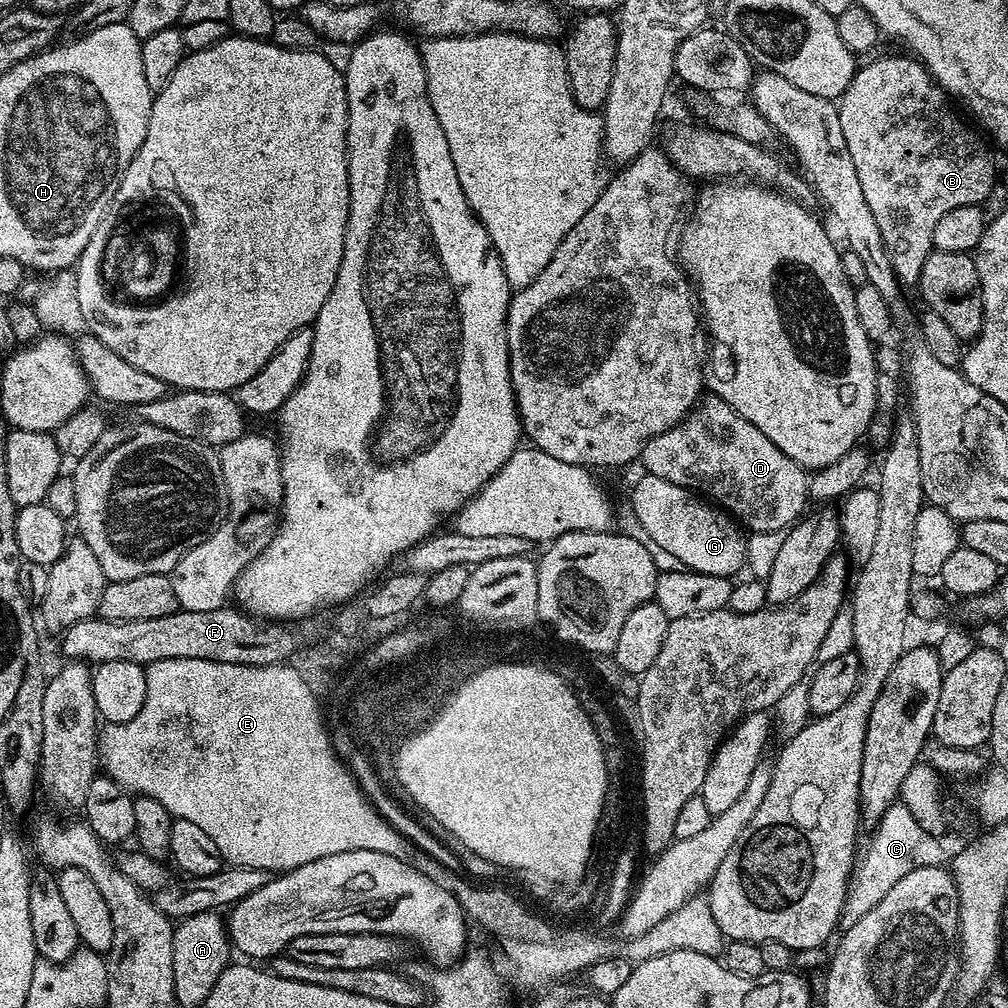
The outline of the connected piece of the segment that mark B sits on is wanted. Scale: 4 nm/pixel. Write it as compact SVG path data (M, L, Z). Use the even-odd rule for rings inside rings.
M911 55L904 56L884 56L881 60L872 60L868 65L857 67L856 77L850 82L850 86L845 90L844 95L839 97L838 107L840 109L840 121L842 122L842 135L846 137L846 147L850 149L850 158L854 158L854 167L858 169L858 179L862 185L862 194L866 197L867 204L870 205L870 214L874 214L874 222L878 222L878 230L882 234L884 249L888 252L890 266L894 266L894 274L901 285L919 285L920 271L926 262L928 253L933 251L932 238L934 236L934 226L938 226L938 221L945 214L950 214L950 210L958 210L958 206L983 205L984 199L992 192L992 187L998 184L998 167L992 161L992 156L988 153L989 145L979 140L962 121L956 117L956 112L951 108L950 97L943 88L937 84L927 68L919 60Z

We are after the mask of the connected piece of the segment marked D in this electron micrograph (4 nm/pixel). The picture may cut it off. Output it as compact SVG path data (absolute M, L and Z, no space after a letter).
M715 394L705 395L681 424L675 424L672 428L668 428L662 434L654 437L640 452L639 463L644 464L643 471L647 475L657 476L666 482L674 482L674 486L682 486L709 501L715 502L723 511L735 517L745 529L752 532L784 532L793 527L805 515L806 509L804 507L810 504L809 473L800 465L795 464L789 456L782 454L782 450L778 450L778 446L774 446L774 442L770 442L770 438L766 438L766 434L762 434L762 430L758 430L758 426L754 426L754 422L746 422L746 418L742 418L742 414L738 414L722 397Z

